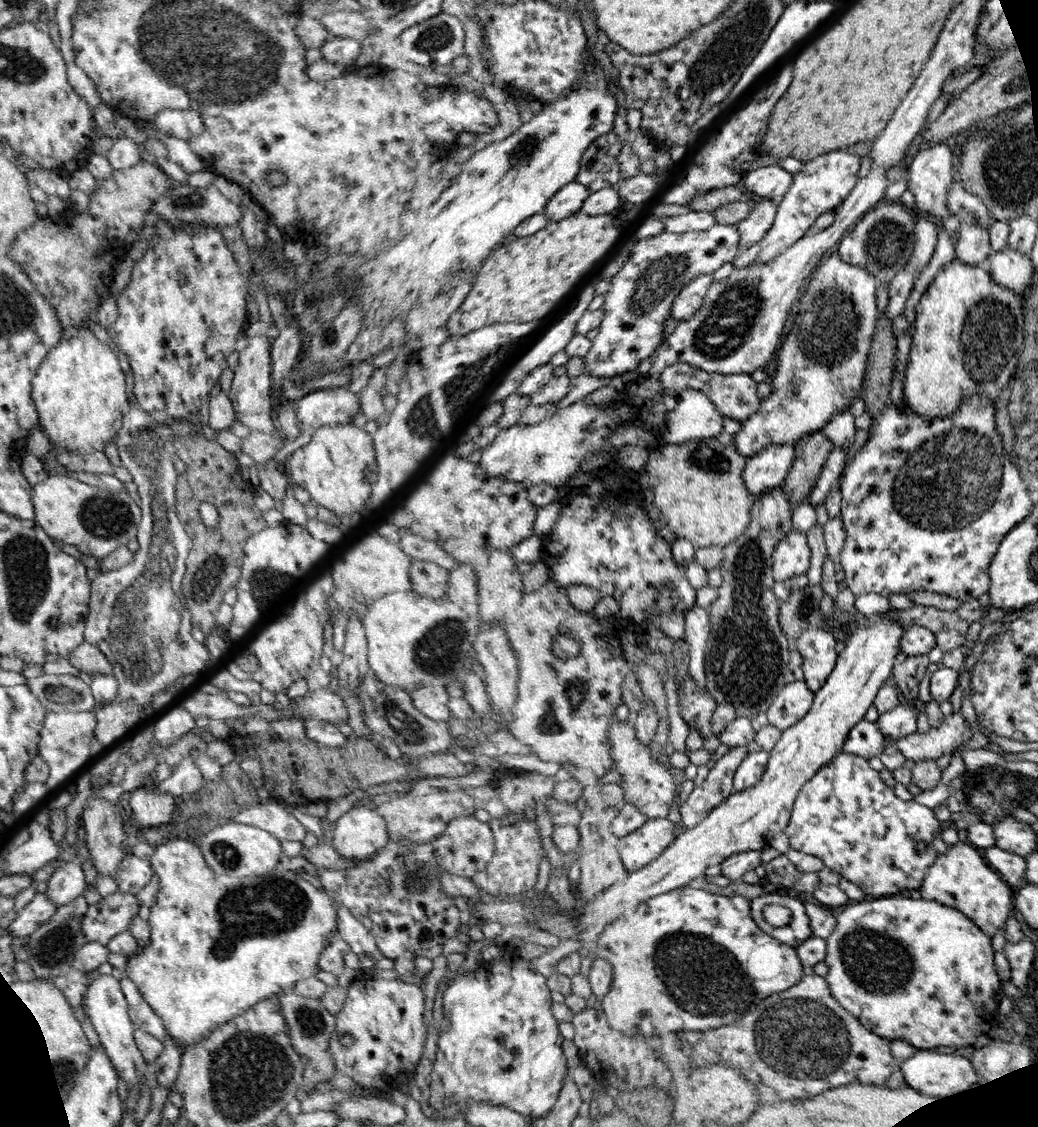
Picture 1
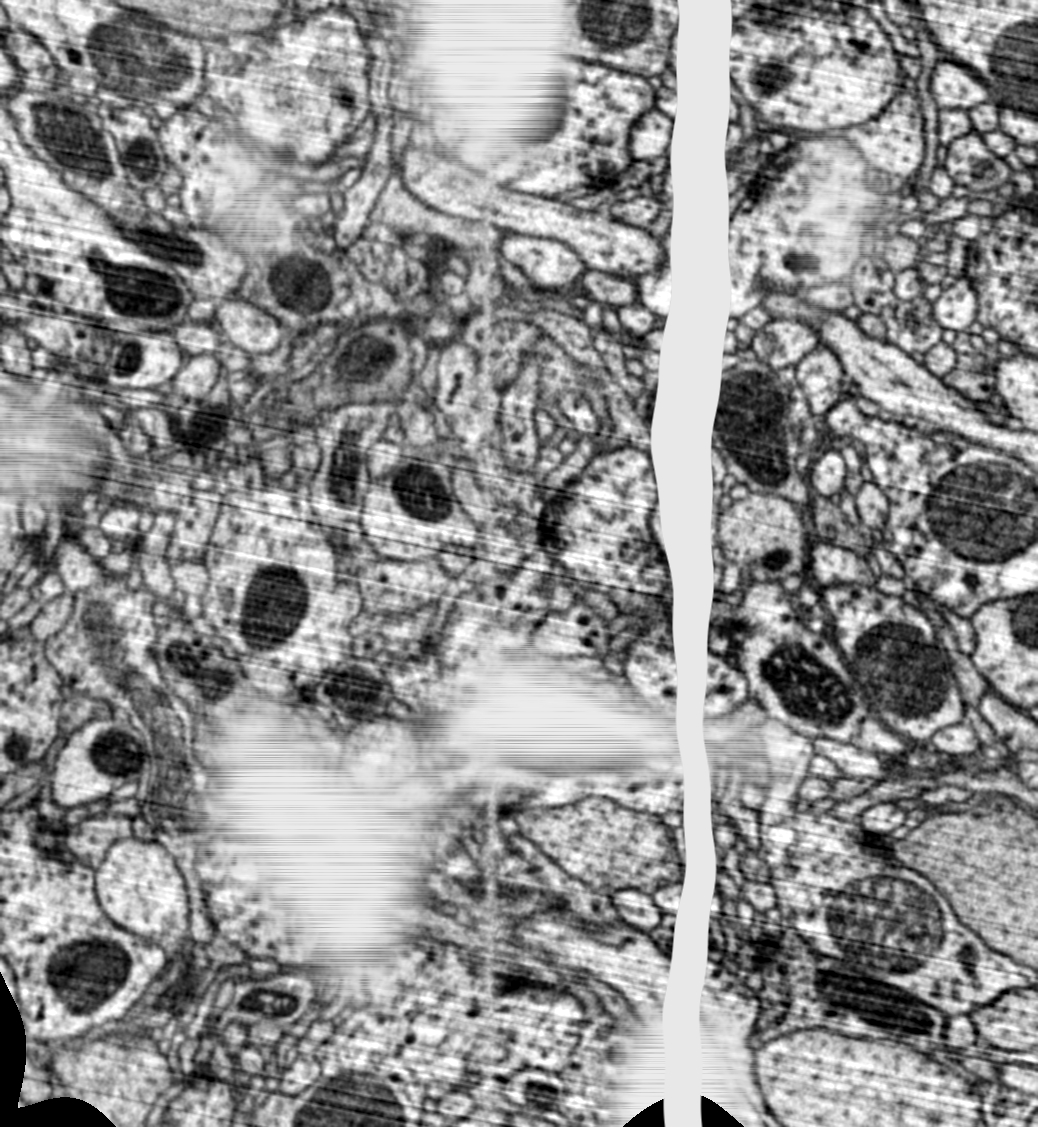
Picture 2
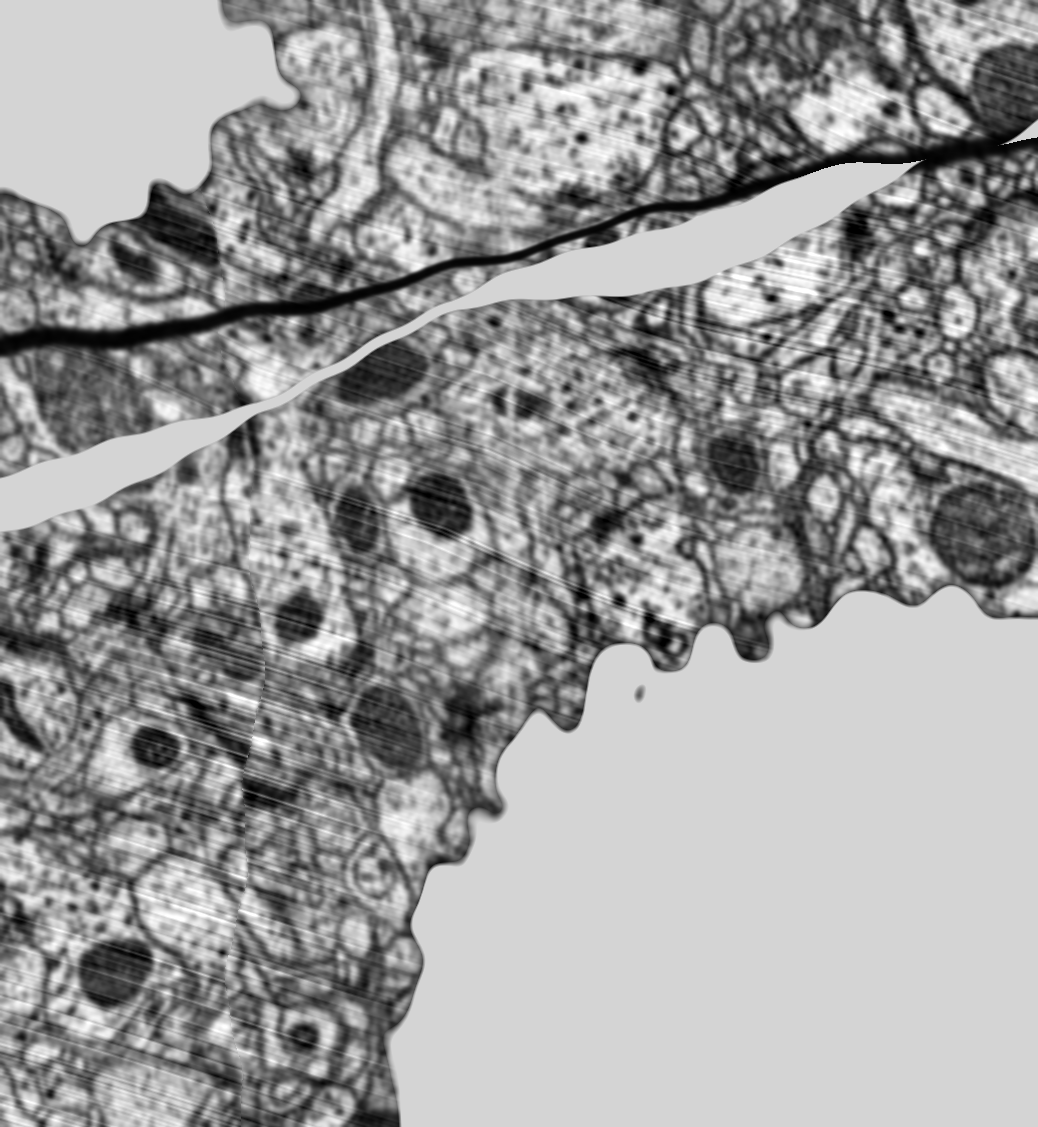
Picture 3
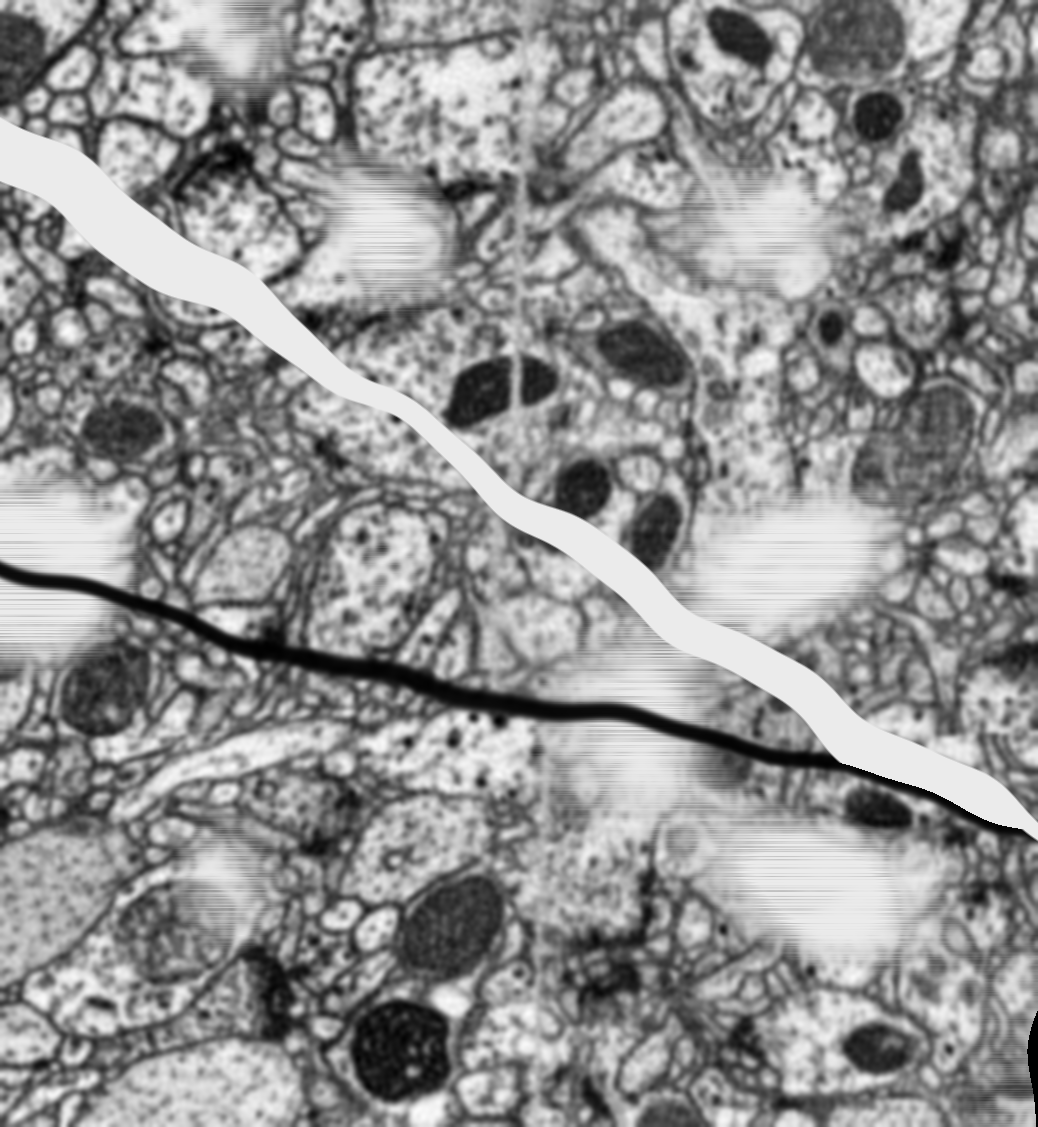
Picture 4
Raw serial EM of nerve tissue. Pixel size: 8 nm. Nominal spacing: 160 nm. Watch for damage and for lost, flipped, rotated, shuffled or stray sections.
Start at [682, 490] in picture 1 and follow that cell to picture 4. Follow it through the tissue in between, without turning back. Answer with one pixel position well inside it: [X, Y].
[244, 566]

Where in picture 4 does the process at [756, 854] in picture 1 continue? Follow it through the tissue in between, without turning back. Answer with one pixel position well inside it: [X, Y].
[306, 215]

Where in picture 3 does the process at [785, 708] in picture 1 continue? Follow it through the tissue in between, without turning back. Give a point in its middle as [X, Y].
[817, 333]

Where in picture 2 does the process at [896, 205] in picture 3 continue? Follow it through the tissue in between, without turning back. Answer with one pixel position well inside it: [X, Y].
[894, 142]

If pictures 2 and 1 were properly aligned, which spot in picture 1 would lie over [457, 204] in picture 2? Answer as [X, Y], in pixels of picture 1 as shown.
[595, 903]

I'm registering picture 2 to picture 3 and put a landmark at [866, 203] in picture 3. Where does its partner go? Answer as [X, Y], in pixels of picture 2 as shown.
[882, 191]

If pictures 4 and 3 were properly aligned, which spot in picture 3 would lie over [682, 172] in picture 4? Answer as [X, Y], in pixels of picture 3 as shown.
[354, 219]

